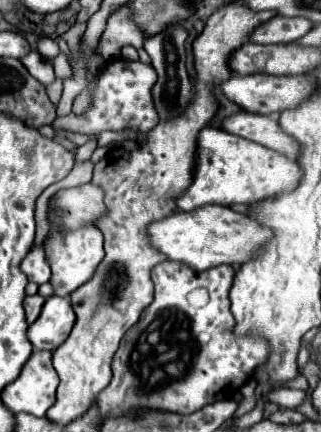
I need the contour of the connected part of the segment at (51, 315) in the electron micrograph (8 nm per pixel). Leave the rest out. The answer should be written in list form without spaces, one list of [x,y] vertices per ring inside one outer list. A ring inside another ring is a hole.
[[[49,296],[37,322],[33,322],[27,328],[27,338],[35,350],[53,352],[67,340],[73,324],[75,324],[75,312],[71,308],[69,298]]]

